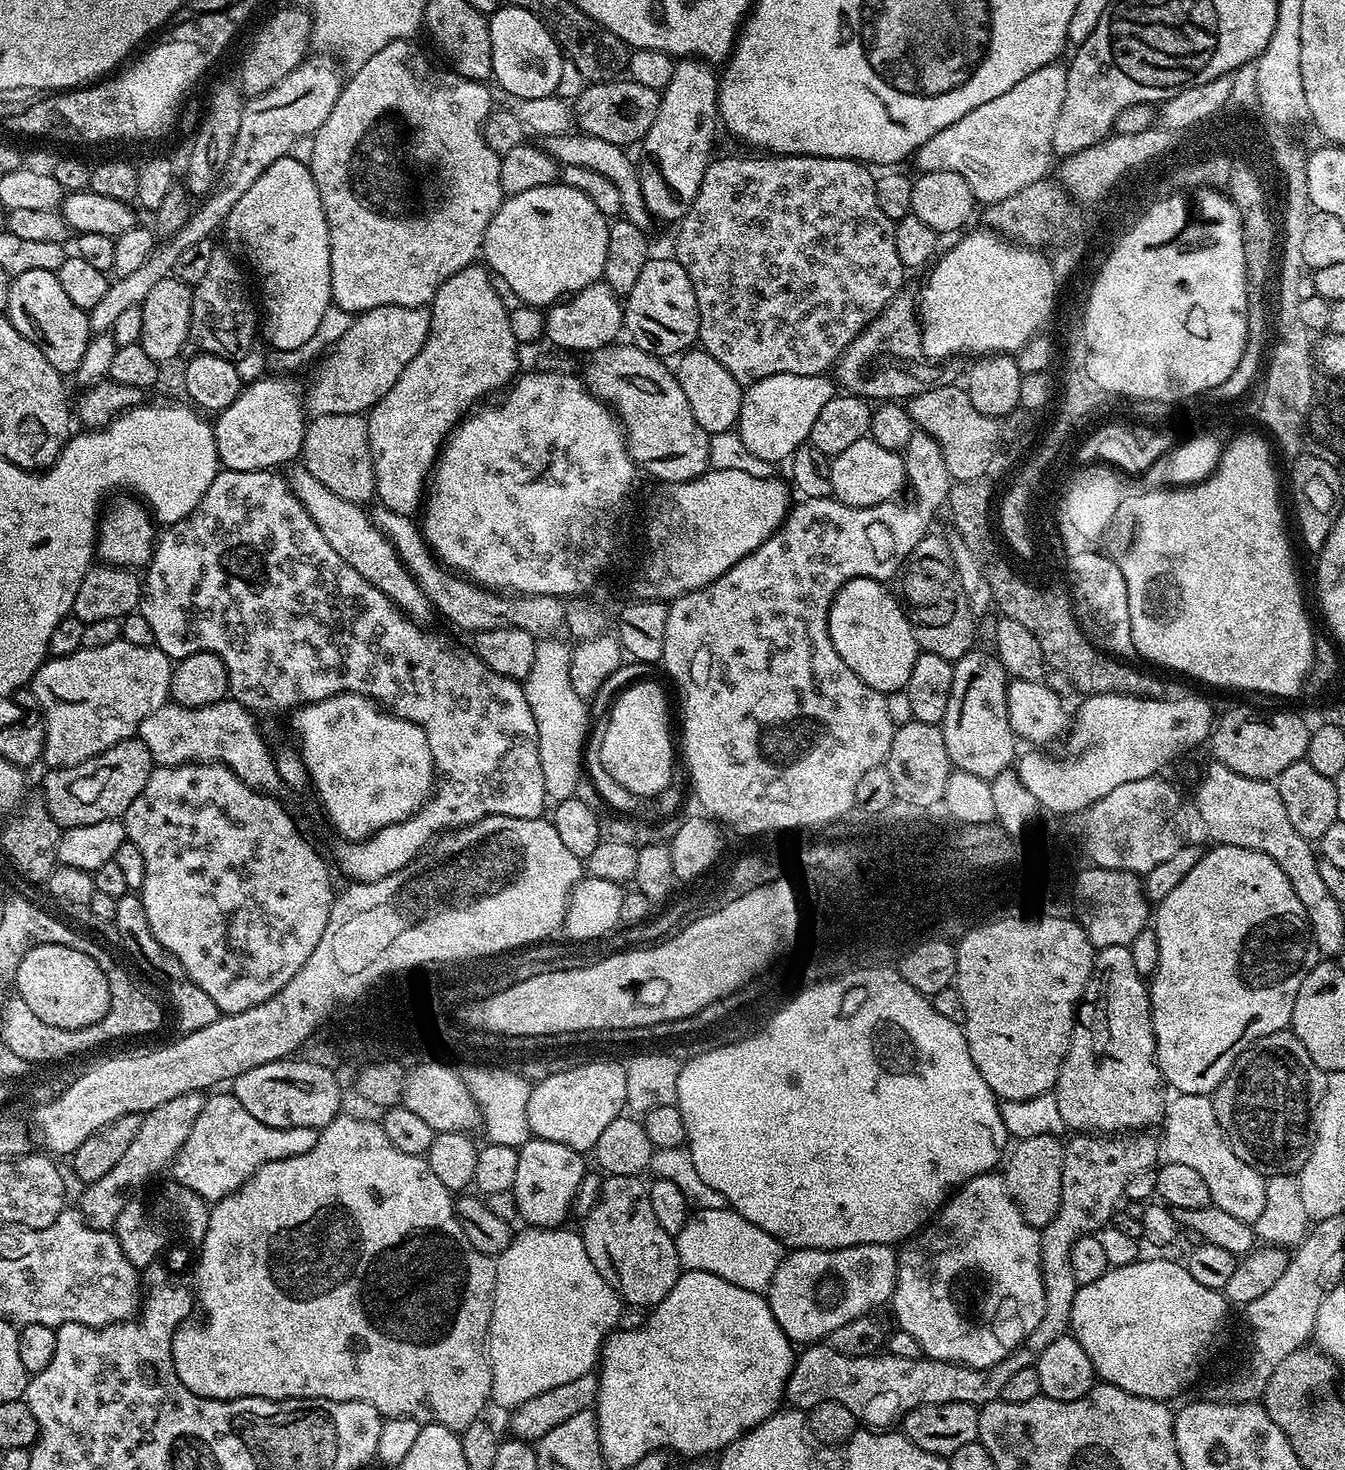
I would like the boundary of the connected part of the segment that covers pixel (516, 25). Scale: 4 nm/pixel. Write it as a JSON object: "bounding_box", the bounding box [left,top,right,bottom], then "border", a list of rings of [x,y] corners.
{"bounding_box":[487,6,562,101],"border":[[[501,6],[487,17],[490,50],[493,56],[492,76],[517,101],[546,98],[555,93],[560,77],[562,48],[548,33],[541,17],[525,8]]]}

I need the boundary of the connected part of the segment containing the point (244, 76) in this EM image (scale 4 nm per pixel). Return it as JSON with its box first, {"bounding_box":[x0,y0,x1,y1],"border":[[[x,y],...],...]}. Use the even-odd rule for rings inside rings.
{"bounding_box":[239,6,312,97],"border":[[[297,6],[297,8],[280,8],[277,10],[276,13],[273,14],[272,17],[269,18],[268,21],[265,22],[264,25],[261,26],[260,29],[257,30],[256,32],[256,37],[253,38],[252,40],[252,45],[249,46],[248,48],[248,53],[245,54],[244,56],[244,61],[241,62],[240,64],[240,80],[239,83],[242,85],[243,91],[247,93],[249,97],[254,97],[254,96],[261,96],[266,90],[270,90],[273,88],[275,84],[278,82],[282,82],[282,78],[286,78],[286,74],[290,74],[293,72],[294,69],[298,67],[299,64],[304,63],[306,59],[306,53],[304,51],[307,50],[308,44],[310,48],[310,41],[312,40],[312,17],[309,15],[307,11],[303,7]]]}

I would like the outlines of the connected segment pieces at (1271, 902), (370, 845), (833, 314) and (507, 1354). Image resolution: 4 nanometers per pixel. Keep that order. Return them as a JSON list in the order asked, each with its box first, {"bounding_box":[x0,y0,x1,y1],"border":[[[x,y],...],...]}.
[{"bounding_box":[1148,844,1322,1096],"border":[[[1216,844],[1209,852],[1205,851],[1199,862],[1162,898],[1154,908],[1154,927],[1158,938],[1158,966],[1150,977],[1150,991],[1148,1000],[1152,1004],[1152,1029],[1156,1039],[1156,1065],[1164,1075],[1164,1083],[1173,1093],[1198,1094],[1208,1096],[1216,1091],[1216,1087],[1228,1077],[1228,1071],[1234,1066],[1234,1062],[1243,1054],[1251,1044],[1263,1036],[1269,1036],[1275,1032],[1283,1032],[1292,1023],[1292,1011],[1294,1010],[1294,998],[1298,994],[1298,986],[1302,986],[1302,978],[1310,974],[1315,964],[1321,963],[1322,957],[1316,944],[1312,940],[1312,930],[1308,926],[1308,915],[1298,902],[1298,894],[1294,894],[1294,886],[1290,886],[1290,878],[1282,874],[1282,866],[1274,862],[1264,852],[1258,850],[1246,850],[1242,846],[1226,846]]]},{"bounding_box":[139,470,549,884],"border":[[[276,470],[267,472],[217,472],[214,482],[210,482],[210,490],[202,494],[202,502],[185,520],[180,520],[167,529],[168,532],[159,537],[154,545],[151,560],[146,565],[142,576],[142,591],[140,594],[139,612],[150,622],[150,630],[154,630],[155,647],[161,648],[173,662],[186,658],[190,654],[199,652],[213,652],[222,658],[228,671],[228,690],[231,699],[237,700],[243,708],[253,714],[260,712],[285,712],[305,705],[313,704],[335,696],[337,692],[356,692],[359,696],[369,696],[377,704],[393,712],[398,718],[409,720],[418,725],[426,734],[430,742],[430,754],[434,758],[437,781],[434,785],[434,795],[423,808],[410,818],[397,824],[386,826],[378,830],[368,839],[359,842],[340,842],[336,850],[336,858],[340,868],[349,877],[349,881],[357,884],[378,882],[378,878],[386,878],[386,874],[394,874],[394,870],[402,870],[411,860],[415,860],[441,834],[467,824],[478,822],[487,816],[509,816],[510,818],[541,819],[545,815],[544,803],[549,803],[546,783],[543,781],[542,761],[538,758],[538,726],[535,724],[534,714],[531,712],[530,702],[527,701],[525,685],[519,680],[511,680],[486,666],[480,661],[475,651],[464,648],[455,648],[444,636],[436,632],[423,632],[417,621],[407,617],[393,604],[382,590],[378,590],[354,570],[354,566],[346,566],[336,551],[322,538],[322,530],[314,526],[310,514],[298,502],[292,493],[292,485],[287,479],[280,477]]]},{"bounding_box":[674,154,906,386],"border":[[[764,154],[761,160],[752,156],[724,156],[713,159],[706,174],[702,174],[702,186],[688,207],[688,213],[679,221],[676,232],[674,258],[686,270],[694,286],[694,298],[698,302],[700,334],[698,344],[709,352],[742,386],[758,382],[774,374],[825,375],[840,359],[850,342],[884,309],[895,296],[901,295],[906,269],[898,258],[898,246],[894,246],[893,220],[886,218],[878,207],[876,176],[873,169],[858,160],[826,158],[825,156],[778,156]]]},{"bounding_box":[486,1226,622,1410],"border":[[[528,1226],[523,1230],[525,1232],[517,1231],[513,1235],[512,1241],[506,1247],[505,1252],[495,1257],[494,1260],[496,1285],[492,1295],[492,1317],[488,1327],[488,1342],[486,1345],[488,1361],[492,1367],[491,1403],[493,1405],[497,1404],[500,1408],[508,1408],[507,1410],[518,1409],[524,1403],[529,1402],[532,1398],[537,1398],[538,1395],[548,1390],[554,1390],[555,1387],[565,1385],[566,1382],[572,1382],[574,1378],[580,1378],[582,1375],[591,1373],[601,1359],[605,1340],[621,1327],[620,1308],[622,1309],[622,1301],[620,1295],[610,1286],[610,1282],[606,1282],[602,1278],[602,1274],[598,1274],[598,1270],[594,1270],[594,1262],[590,1262],[590,1254],[586,1254],[584,1237],[579,1231],[571,1232],[568,1226],[559,1228],[533,1228]]]}]

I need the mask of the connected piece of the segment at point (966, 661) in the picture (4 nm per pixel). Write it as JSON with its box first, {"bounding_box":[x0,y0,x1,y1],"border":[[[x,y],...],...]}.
{"bounding_box":[941,650,1017,781],"border":[[[973,650],[953,663],[954,679],[941,728],[953,767],[991,781],[1015,761],[1017,737],[1007,710],[1008,675],[993,653]]]}

